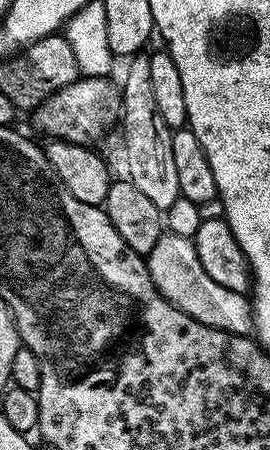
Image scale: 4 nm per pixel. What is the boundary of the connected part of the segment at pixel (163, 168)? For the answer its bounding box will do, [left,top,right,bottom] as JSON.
[121,54,180,210]

